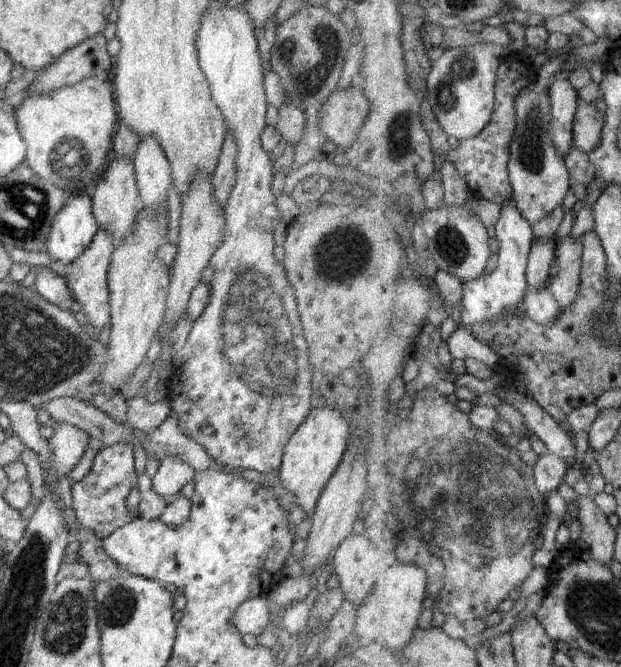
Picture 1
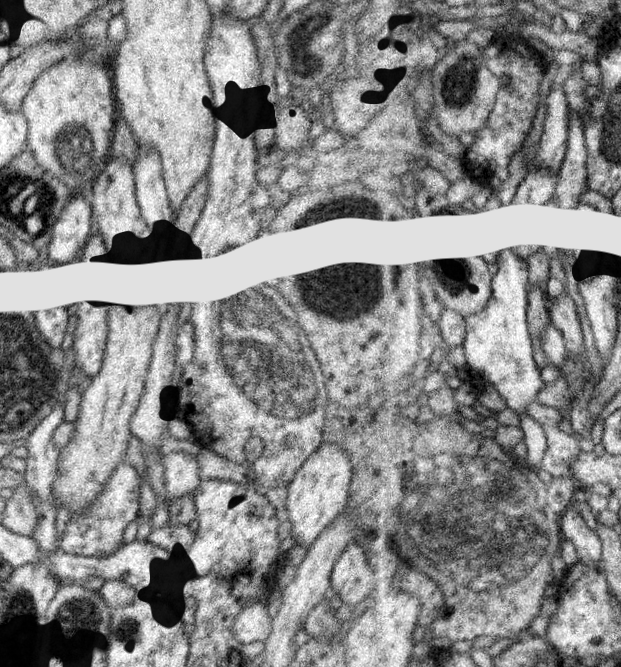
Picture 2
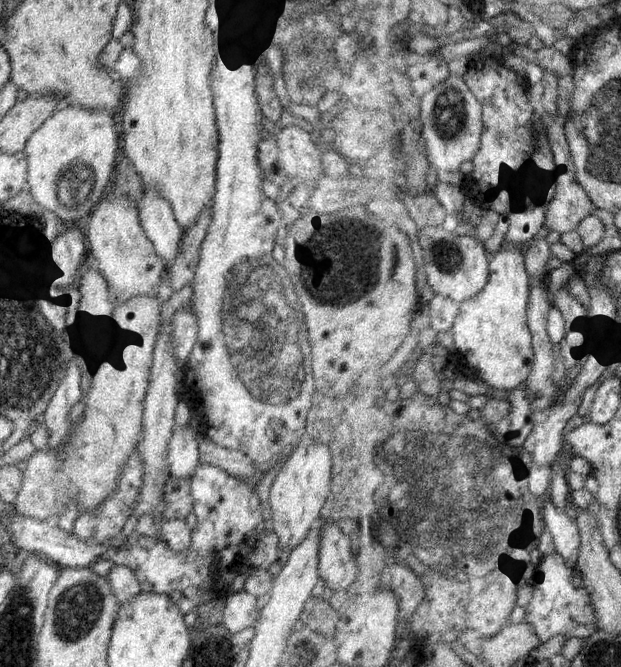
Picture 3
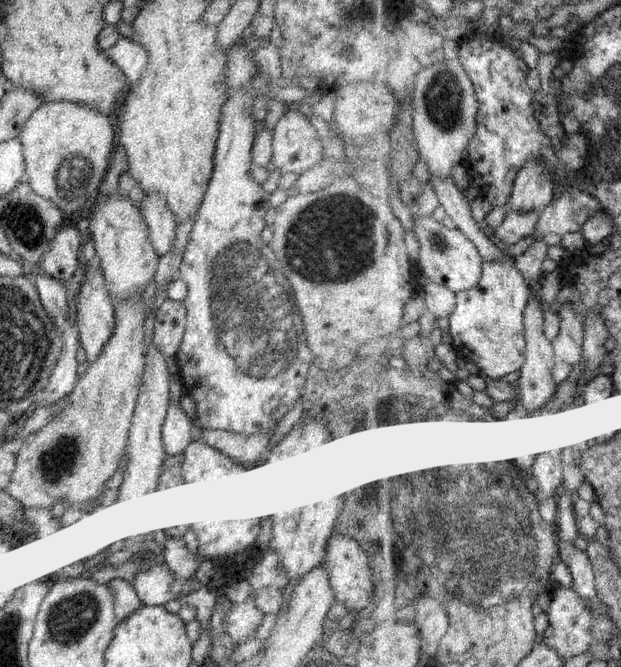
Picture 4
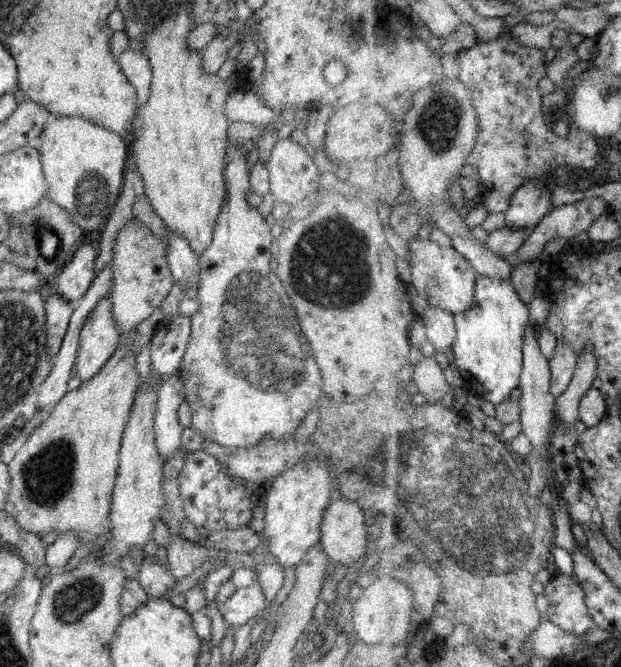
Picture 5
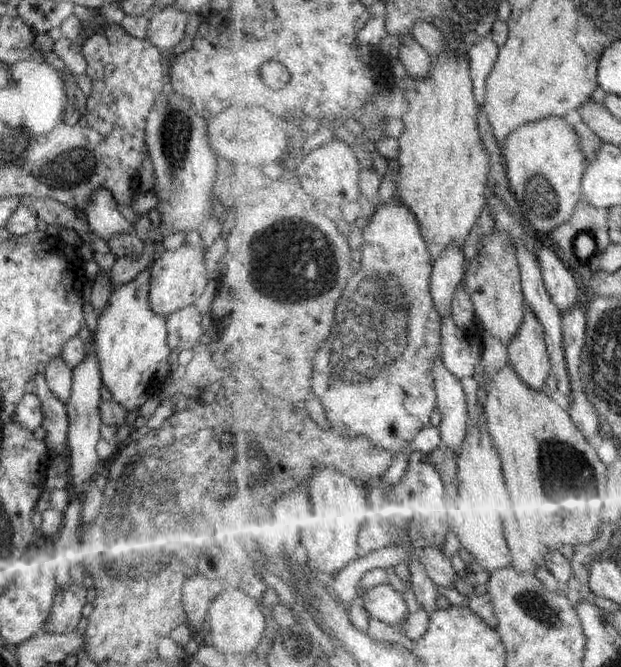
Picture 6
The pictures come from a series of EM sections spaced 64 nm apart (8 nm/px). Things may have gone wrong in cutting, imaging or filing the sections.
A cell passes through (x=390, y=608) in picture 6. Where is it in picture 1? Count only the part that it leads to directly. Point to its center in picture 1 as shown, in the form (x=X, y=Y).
(x=252, y=619)

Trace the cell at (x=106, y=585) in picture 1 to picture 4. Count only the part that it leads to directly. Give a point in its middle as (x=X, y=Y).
(x=150, y=652)

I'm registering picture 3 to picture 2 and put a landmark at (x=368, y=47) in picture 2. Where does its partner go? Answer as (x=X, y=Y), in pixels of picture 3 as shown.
(x=365, y=75)

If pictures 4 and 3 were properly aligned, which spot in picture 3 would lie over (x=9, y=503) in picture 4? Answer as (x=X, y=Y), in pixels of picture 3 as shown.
(x=20, y=522)

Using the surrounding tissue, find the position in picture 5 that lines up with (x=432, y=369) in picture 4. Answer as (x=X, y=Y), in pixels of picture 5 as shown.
(x=445, y=400)

